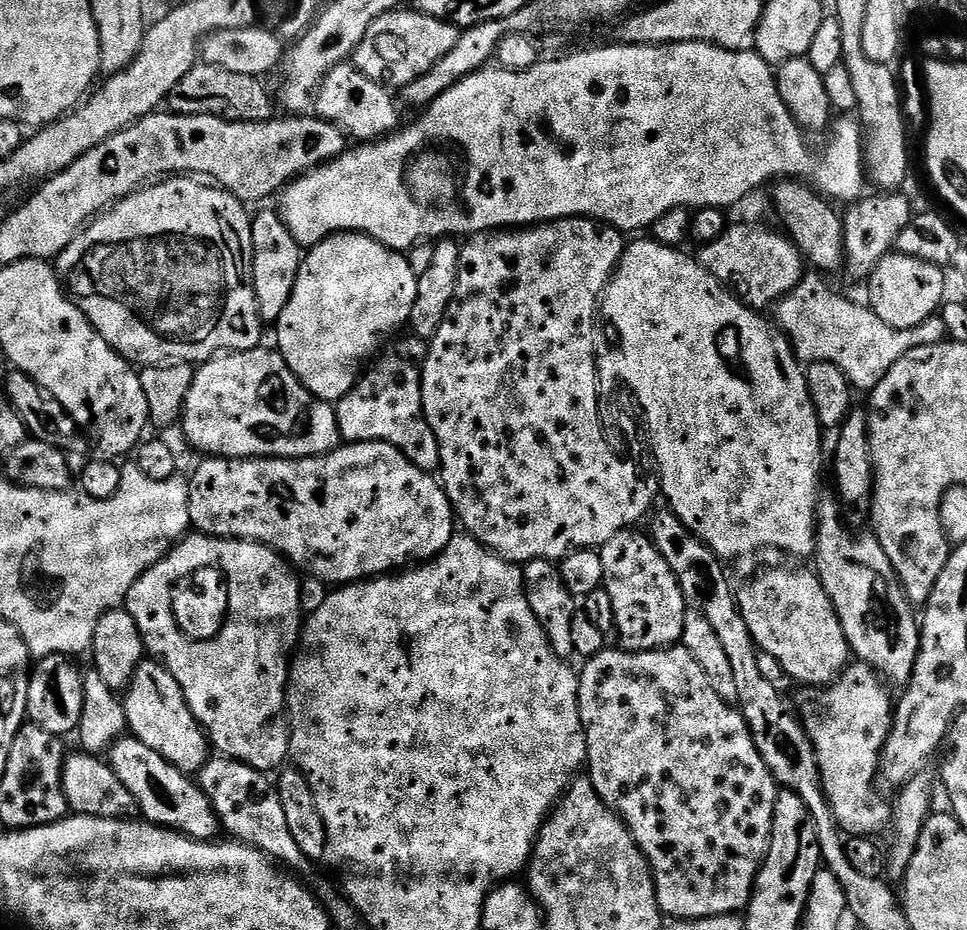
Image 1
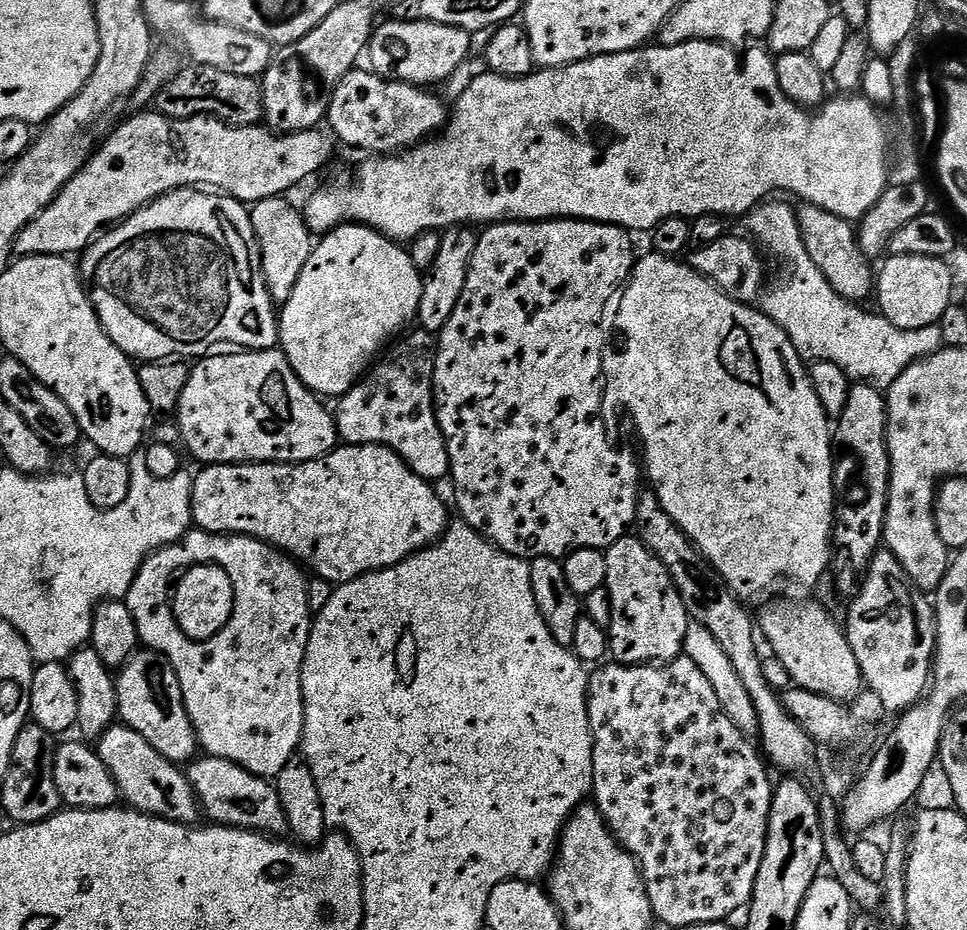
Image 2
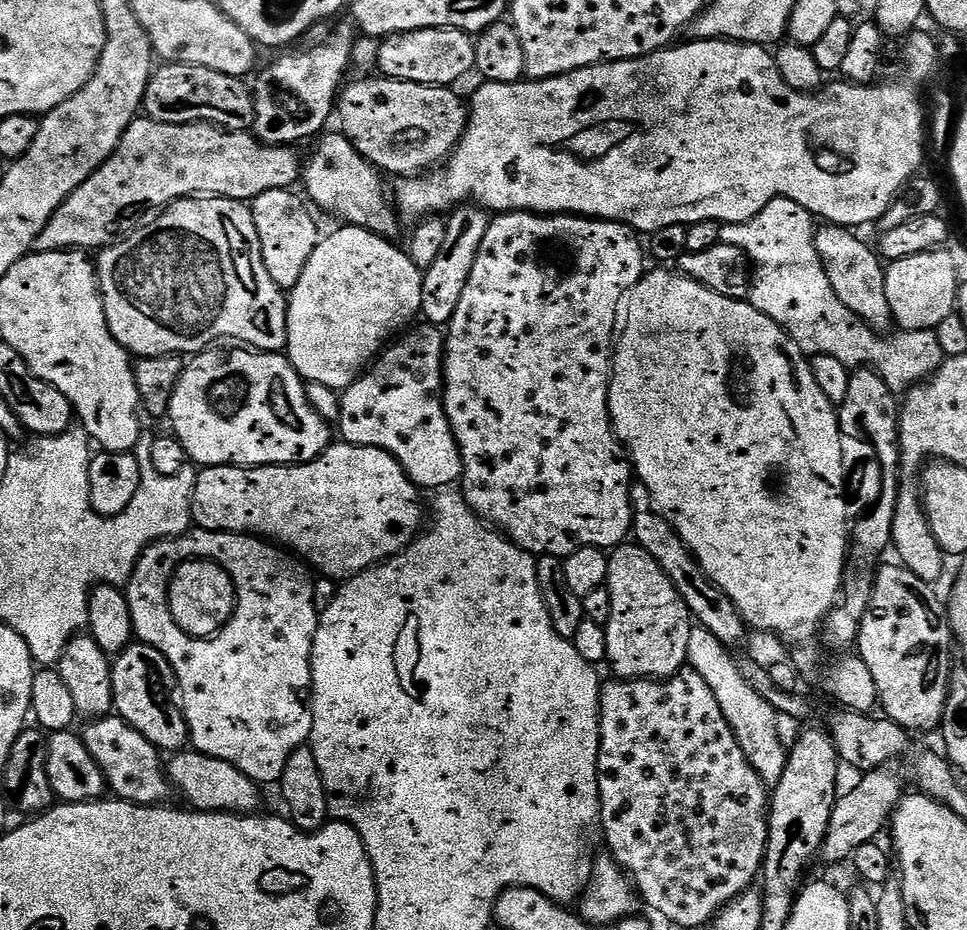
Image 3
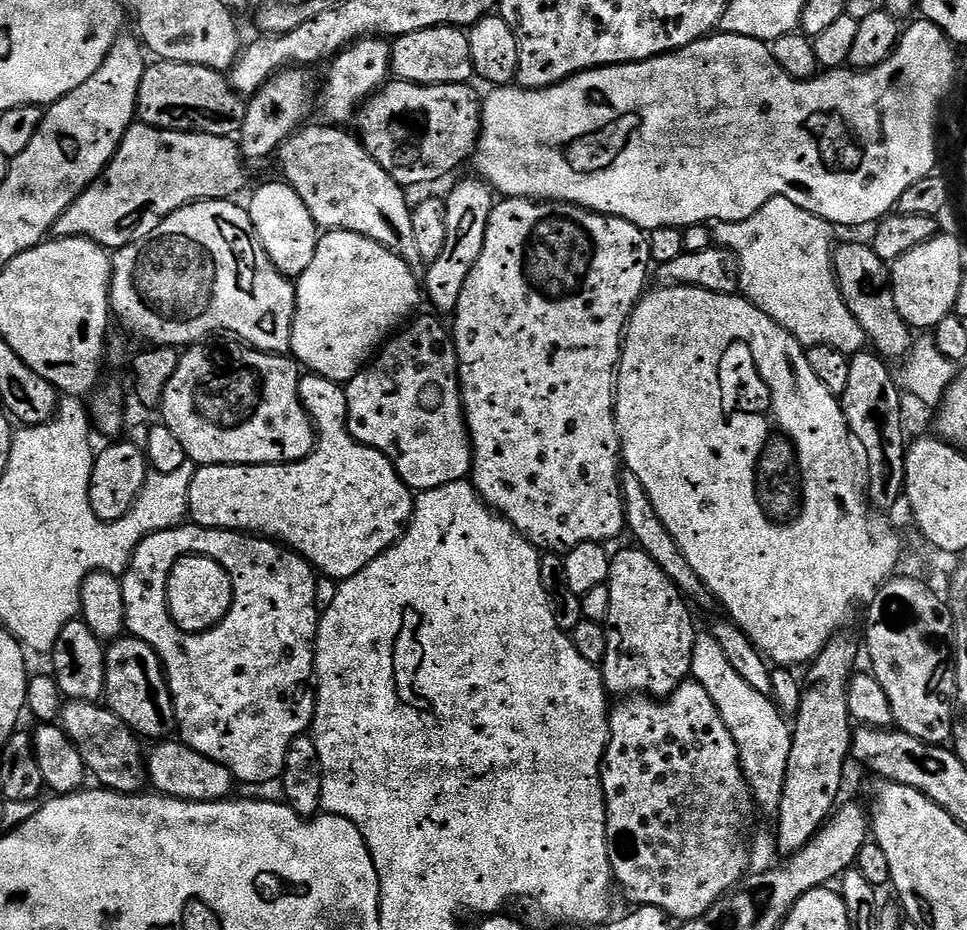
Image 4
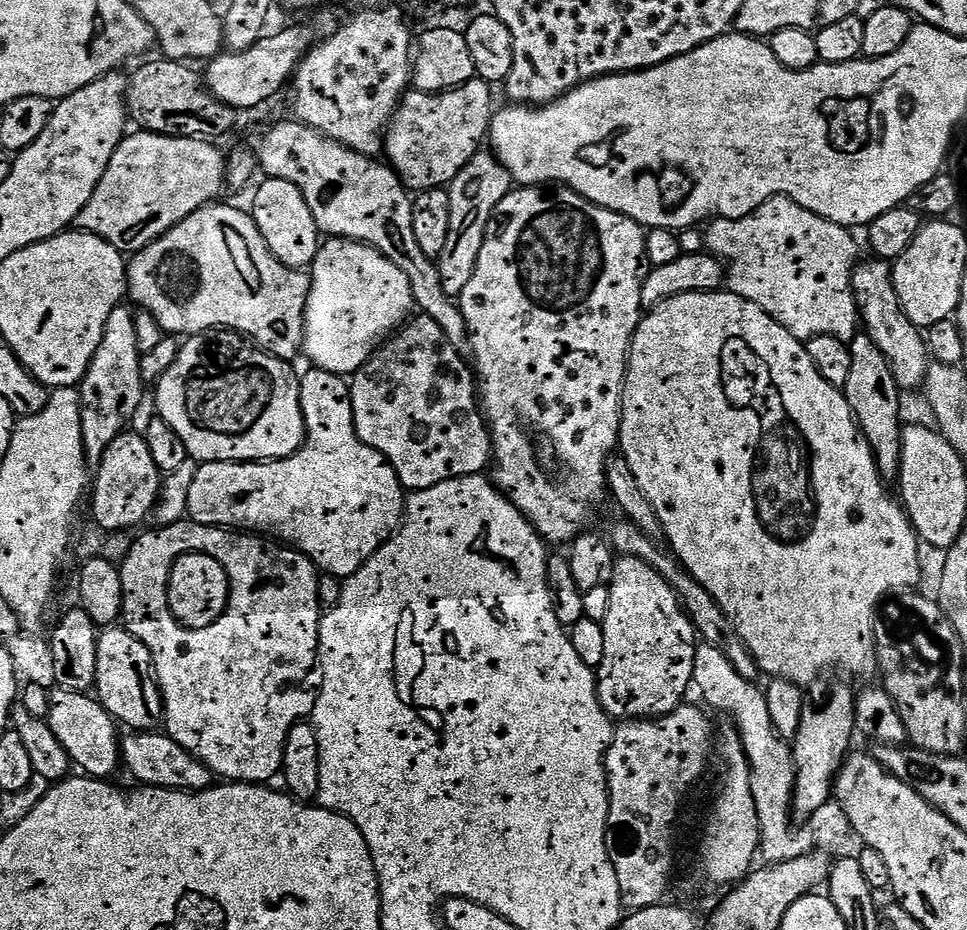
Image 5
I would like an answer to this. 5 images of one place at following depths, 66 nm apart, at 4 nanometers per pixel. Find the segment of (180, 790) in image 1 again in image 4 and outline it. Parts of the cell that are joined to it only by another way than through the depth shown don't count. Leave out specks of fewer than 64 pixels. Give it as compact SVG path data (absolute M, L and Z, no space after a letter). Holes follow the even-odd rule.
M84 700L65 703L60 709L58 723L82 756L85 769L90 773L91 779L92 776L96 779L93 781L97 785L110 792L143 793L146 788L146 756L143 751L140 753L141 741L126 726L126 722L122 722L122 718L112 713L111 708L99 708L100 706L99 703Z

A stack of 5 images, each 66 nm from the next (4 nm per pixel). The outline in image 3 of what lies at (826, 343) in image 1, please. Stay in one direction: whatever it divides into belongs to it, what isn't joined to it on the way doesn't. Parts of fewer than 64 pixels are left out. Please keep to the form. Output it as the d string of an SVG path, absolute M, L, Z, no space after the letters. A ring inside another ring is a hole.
M778 197L776 200L771 200L765 208L758 214L754 214L754 218L750 218L746 222L741 224L726 224L721 227L720 230L720 243L729 244L730 246L738 246L743 250L747 263L750 265L750 287L748 290L748 300L755 306L762 314L766 314L771 320L778 325L779 328L783 328L787 332L788 337L792 339L800 351L805 356L811 358L814 356L829 356L830 358L838 358L838 362L845 364L850 370L858 368L870 368L880 373L880 377L884 379L888 384L891 384L893 389L907 390L917 382L923 382L932 375L933 372L937 372L940 365L944 363L946 357L942 346L938 346L938 338L933 330L918 330L911 333L910 338L904 338L908 340L884 340L885 338L881 333L872 329L869 324L862 322L862 318L858 318L858 314L854 314L850 310L846 310L846 306L842 306L842 302L838 302L838 294L834 294L834 286L830 286L830 278L826 278L826 270L822 266L822 262L818 258L818 250L816 249L816 229L818 227L817 221L814 219L812 213L807 212L802 206L798 206L798 202L793 200L787 200L786 198Z

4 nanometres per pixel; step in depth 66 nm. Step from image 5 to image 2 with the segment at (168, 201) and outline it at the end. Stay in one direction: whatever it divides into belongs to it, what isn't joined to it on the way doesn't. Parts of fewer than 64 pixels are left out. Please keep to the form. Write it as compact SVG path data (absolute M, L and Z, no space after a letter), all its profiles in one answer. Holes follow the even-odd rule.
M144 110L141 116L132 116L112 132L104 145L97 147L92 157L66 182L66 186L19 234L14 241L14 252L22 256L66 256L72 252L83 253L84 249L105 230L135 214L139 208L151 204L160 196L179 188L203 186L225 196L233 196L245 205L257 204L271 196L284 196L303 180L311 178L332 158L332 151L338 148L331 131L323 127L301 132L273 132L267 126L237 128L225 124L215 116L191 116L175 120L162 116L155 110Z

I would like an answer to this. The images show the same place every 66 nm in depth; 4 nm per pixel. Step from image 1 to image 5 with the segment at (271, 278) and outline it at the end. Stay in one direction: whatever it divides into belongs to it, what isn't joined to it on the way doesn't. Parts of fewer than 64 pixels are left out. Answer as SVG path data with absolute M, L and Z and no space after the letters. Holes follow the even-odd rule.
M268 178L263 182L265 184L257 190L256 197L252 200L252 208L250 207L252 221L258 226L262 238L266 238L266 246L270 246L270 250L274 254L274 258L278 258L278 262L282 262L287 268L311 269L322 243L322 233L314 222L314 214L310 214L310 206L306 206L306 198L302 198L302 190L298 190L298 186L294 186L294 182L285 180Z

